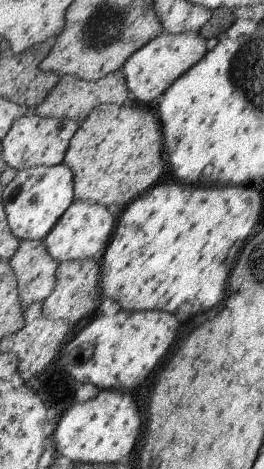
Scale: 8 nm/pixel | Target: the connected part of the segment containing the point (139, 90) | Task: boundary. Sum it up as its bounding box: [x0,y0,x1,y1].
[124,31,206,103]

